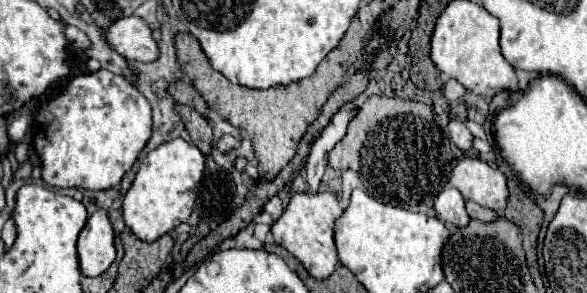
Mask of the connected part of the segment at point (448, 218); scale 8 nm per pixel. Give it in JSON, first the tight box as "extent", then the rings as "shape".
{"extent":[434,187,470,227],"shape":[[[446,187],[434,201],[434,209],[438,213],[438,217],[446,223],[452,223],[456,227],[464,227],[468,225],[470,217],[464,209],[464,199],[460,195],[458,189],[454,187]]]}

